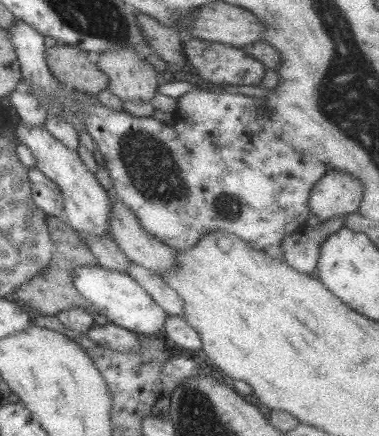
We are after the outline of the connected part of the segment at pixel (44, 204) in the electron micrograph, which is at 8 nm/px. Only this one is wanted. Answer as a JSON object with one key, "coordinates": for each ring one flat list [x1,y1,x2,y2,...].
{"coordinates":[[34,167,27,170,31,200,34,205,46,215,63,217,62,196,56,184,48,180,39,170]]}

